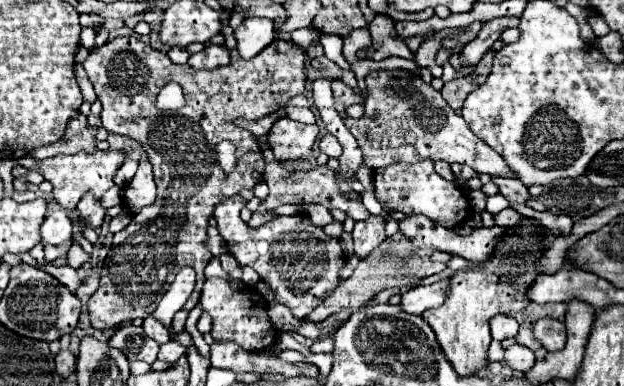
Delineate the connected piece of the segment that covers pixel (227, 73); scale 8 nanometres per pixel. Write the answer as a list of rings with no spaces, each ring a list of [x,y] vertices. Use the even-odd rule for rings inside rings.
[[[135,36],[115,38],[99,50],[91,50],[83,66],[103,104],[101,124],[111,132],[131,136],[143,144],[153,164],[157,187],[155,204],[143,208],[125,230],[113,236],[101,276],[103,282],[99,292],[103,292],[103,296],[99,298],[93,294],[87,304],[91,326],[95,330],[113,330],[99,326],[123,326],[133,318],[147,318],[167,292],[171,276],[189,264],[197,272],[197,284],[187,306],[183,306],[173,318],[175,332],[185,328],[189,312],[199,304],[205,282],[203,270],[213,258],[205,246],[213,208],[243,188],[253,190],[263,180],[265,172],[265,158],[257,138],[247,128],[239,128],[235,120],[269,116],[281,102],[301,94],[307,86],[303,64],[303,48],[279,38],[253,60],[243,60],[231,50],[231,64],[215,70],[195,70],[189,64],[173,64],[167,54],[153,50]],[[167,82],[181,84],[187,98],[187,104],[171,114],[157,112],[153,104],[155,96]],[[225,138],[235,142],[239,158],[237,168],[231,174],[225,174],[219,168],[215,156],[217,142]]]

